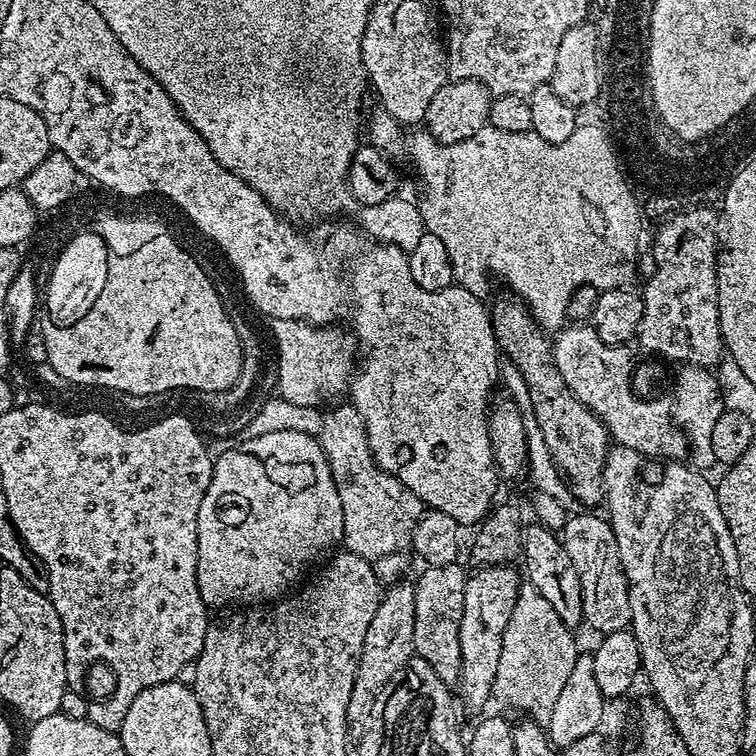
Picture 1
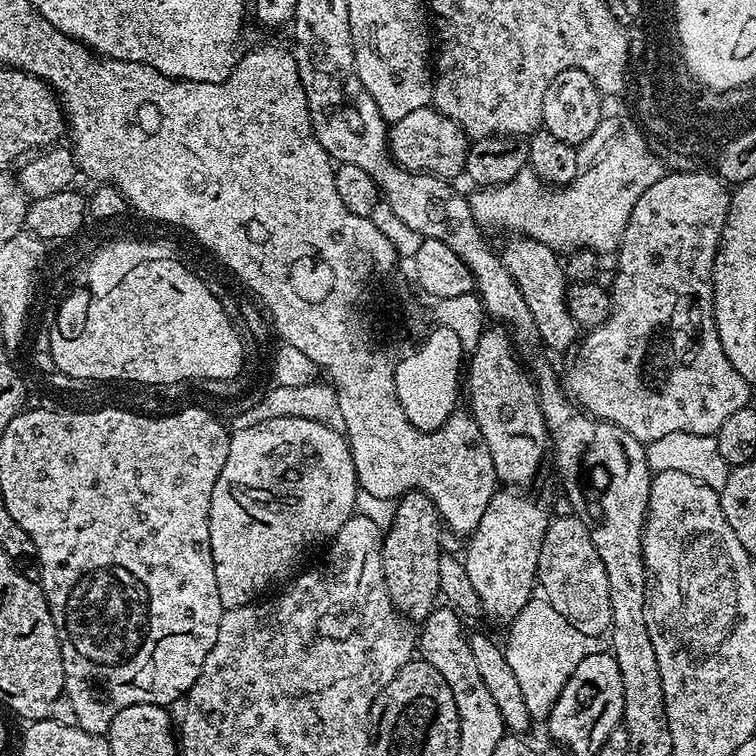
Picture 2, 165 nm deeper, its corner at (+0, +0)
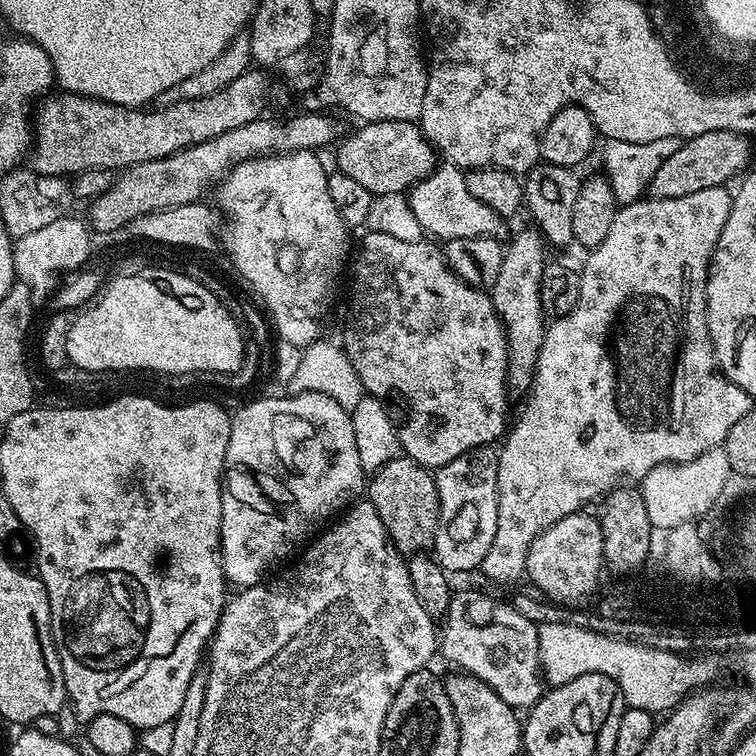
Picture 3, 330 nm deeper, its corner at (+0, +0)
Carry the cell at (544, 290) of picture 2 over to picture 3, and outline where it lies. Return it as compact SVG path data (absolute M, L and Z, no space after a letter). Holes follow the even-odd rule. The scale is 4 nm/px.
M444 162L433 168L425 180L419 182L407 193L409 208L418 218L423 231L437 241L454 238L478 238L479 236L503 237L505 217L500 216L486 202L478 202L470 190L466 190L465 173L453 164Z

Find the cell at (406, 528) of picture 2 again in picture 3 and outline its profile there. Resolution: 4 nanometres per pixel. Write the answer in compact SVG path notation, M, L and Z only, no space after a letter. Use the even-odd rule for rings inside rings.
M398 454L376 472L366 484L366 498L378 510L382 526L386 526L388 539L401 554L420 554L431 549L436 542L440 525L440 499L435 475L410 457Z

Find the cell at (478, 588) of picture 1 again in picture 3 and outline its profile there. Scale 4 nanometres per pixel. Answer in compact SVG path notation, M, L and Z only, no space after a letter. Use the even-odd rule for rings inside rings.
M727 187L698 190L698 194L686 194L682 198L641 198L633 204L617 207L614 223L610 226L610 234L602 241L602 246L591 249L587 253L588 261L584 269L579 269L580 289L578 302L574 310L564 316L555 317L545 327L542 338L542 350L538 354L538 362L534 370L532 384L526 389L528 396L524 400L524 409L520 417L507 429L498 448L498 530L494 530L494 542L486 554L482 565L482 573L488 580L516 580L526 572L526 558L534 538L542 534L554 522L566 518L570 514L581 511L587 500L603 497L621 482L639 482L644 479L654 466L659 464L681 464L690 462L706 450L721 447L730 434L730 426L742 418L754 407L754 397L746 390L739 388L734 382L726 379L720 367L716 365L716 355L712 349L712 339L706 318L706 282L708 281L708 261L712 259L718 246L718 238L722 234L722 226L726 226L726 218L730 218L733 193Z

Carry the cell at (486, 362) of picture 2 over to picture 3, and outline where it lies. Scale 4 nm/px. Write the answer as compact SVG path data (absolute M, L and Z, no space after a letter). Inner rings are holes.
M529 226L529 228L518 229L513 234L512 241L507 241L502 258L502 271L500 271L498 279L494 281L494 286L490 289L492 305L500 316L500 320L504 323L504 333L508 339L508 386L512 390L516 390L516 388L526 390L531 386L536 363L538 362L538 354L542 350L542 338L546 327L546 319L544 320L546 310L540 301L540 283L546 263L544 248L546 249L546 241L541 236L539 228Z

